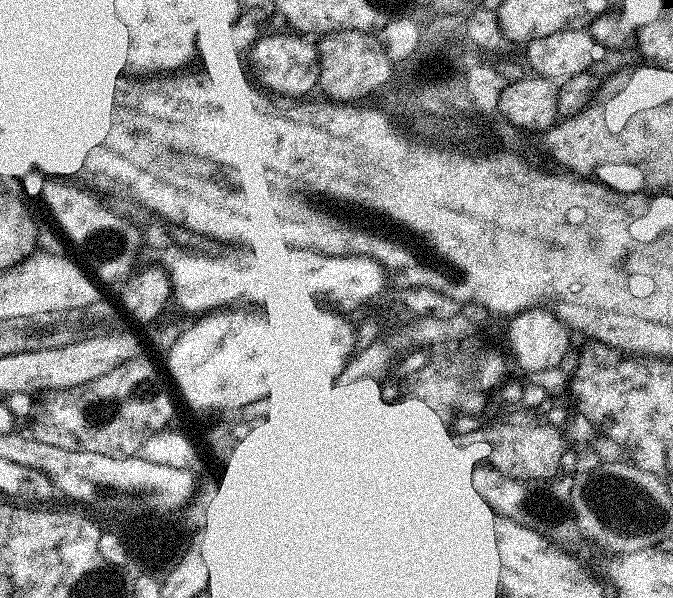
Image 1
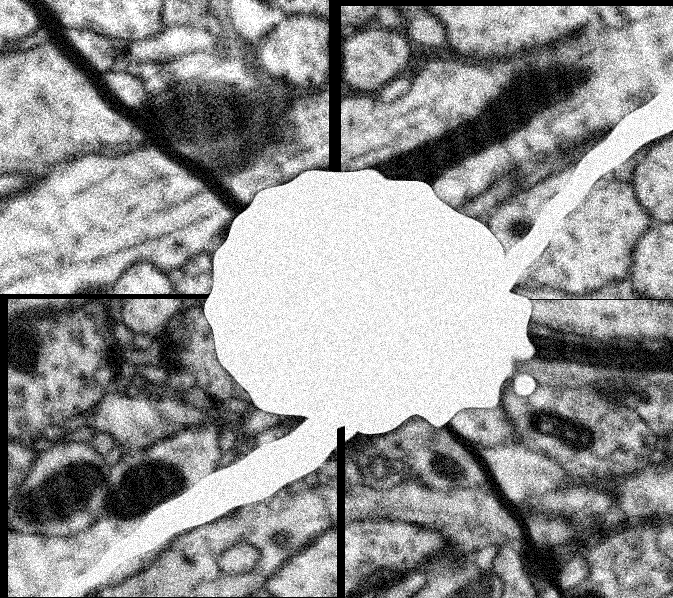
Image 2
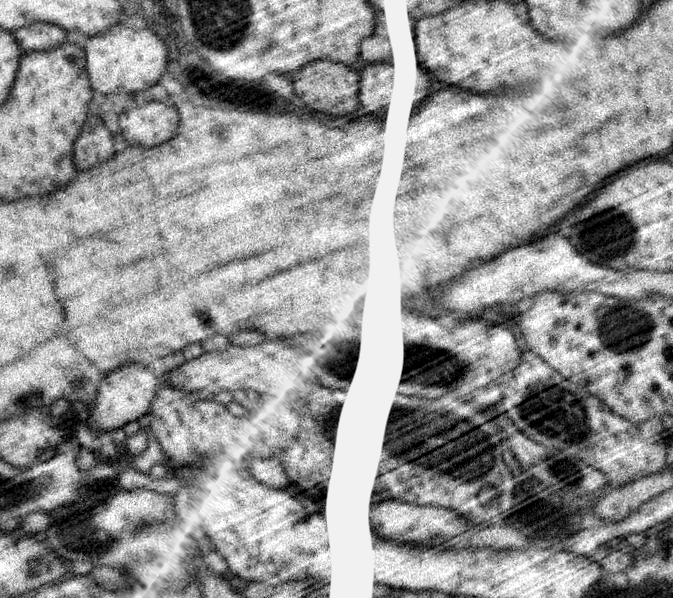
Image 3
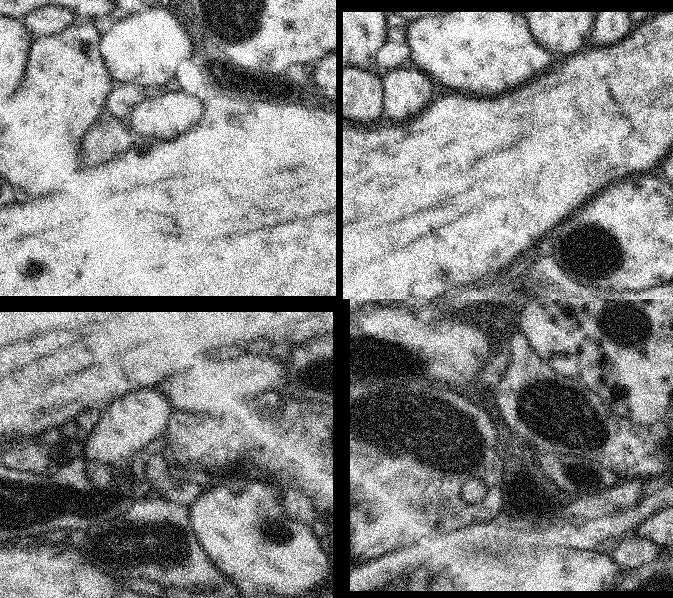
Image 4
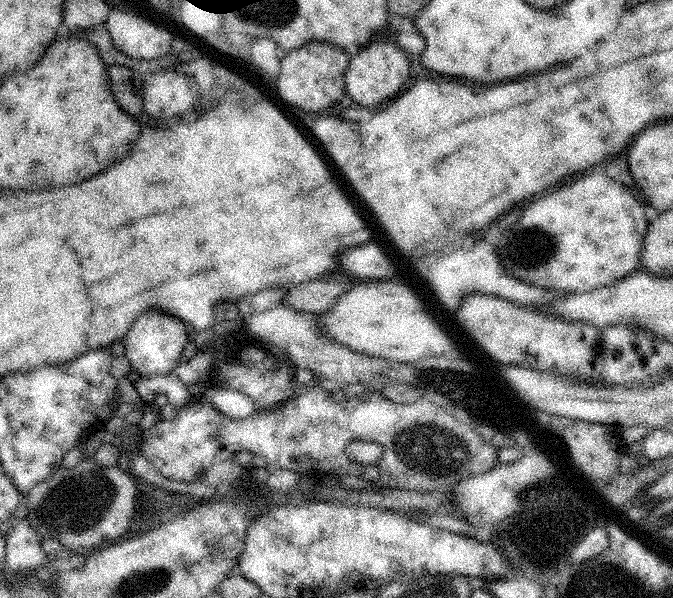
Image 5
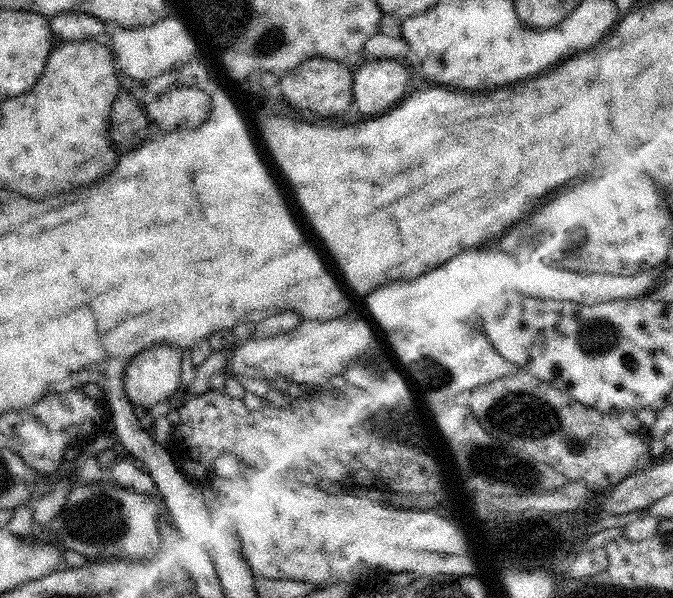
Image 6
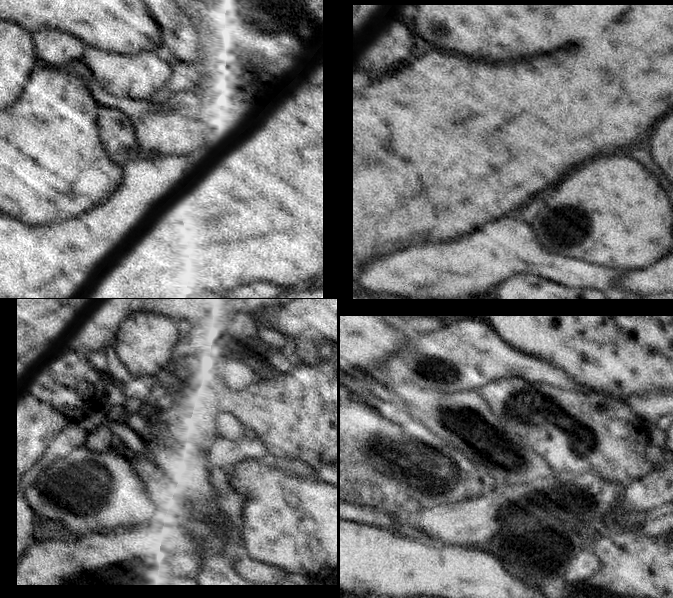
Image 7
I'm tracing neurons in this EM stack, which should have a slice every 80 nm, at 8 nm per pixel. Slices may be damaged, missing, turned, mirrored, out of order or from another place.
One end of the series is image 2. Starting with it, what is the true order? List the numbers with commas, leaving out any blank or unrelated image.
2, 1, 5, 7, 6, 3, 4

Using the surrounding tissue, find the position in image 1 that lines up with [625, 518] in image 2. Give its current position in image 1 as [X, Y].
[66, 497]

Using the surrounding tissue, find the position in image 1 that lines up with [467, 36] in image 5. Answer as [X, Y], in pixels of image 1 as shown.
[166, 35]

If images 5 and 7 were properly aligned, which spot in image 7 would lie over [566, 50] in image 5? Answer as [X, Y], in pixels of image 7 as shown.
[581, 26]

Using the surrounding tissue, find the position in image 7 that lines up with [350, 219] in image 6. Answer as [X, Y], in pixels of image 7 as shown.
[383, 190]

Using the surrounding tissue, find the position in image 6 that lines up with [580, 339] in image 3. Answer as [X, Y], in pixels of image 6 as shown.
[554, 349]

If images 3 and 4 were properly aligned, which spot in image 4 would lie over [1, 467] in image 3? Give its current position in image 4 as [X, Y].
[21, 479]

